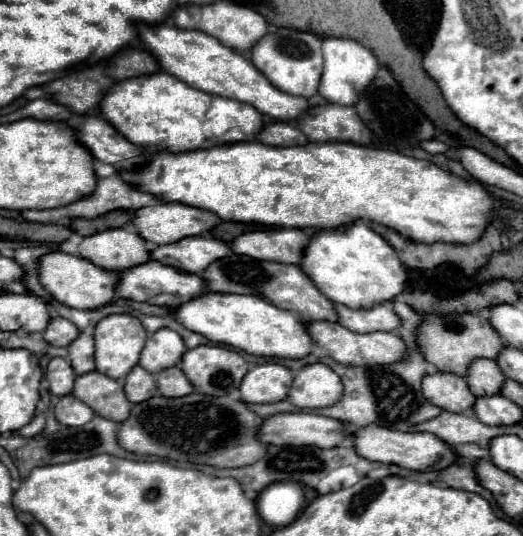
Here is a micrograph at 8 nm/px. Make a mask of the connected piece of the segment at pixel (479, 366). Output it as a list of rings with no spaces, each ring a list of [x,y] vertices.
[[[477,359],[471,363],[471,369],[469,369],[469,375],[465,377],[465,381],[469,383],[471,391],[477,397],[491,397],[491,393],[501,395],[501,389],[503,389],[503,383],[507,381],[507,377],[499,369],[499,365],[495,365],[495,361]]]

